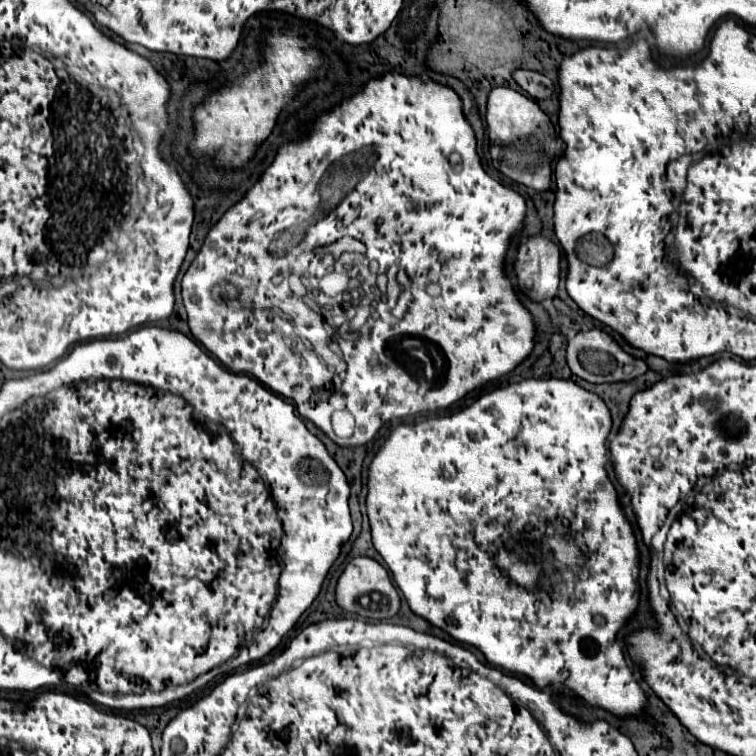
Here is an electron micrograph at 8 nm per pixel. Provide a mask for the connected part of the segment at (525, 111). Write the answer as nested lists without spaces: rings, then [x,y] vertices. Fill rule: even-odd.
[[[500,86],[488,94],[488,134],[490,134],[490,156],[496,170],[500,170],[510,180],[524,184],[534,190],[548,190],[552,184],[554,166],[562,154],[562,138],[550,116],[528,96]]]

